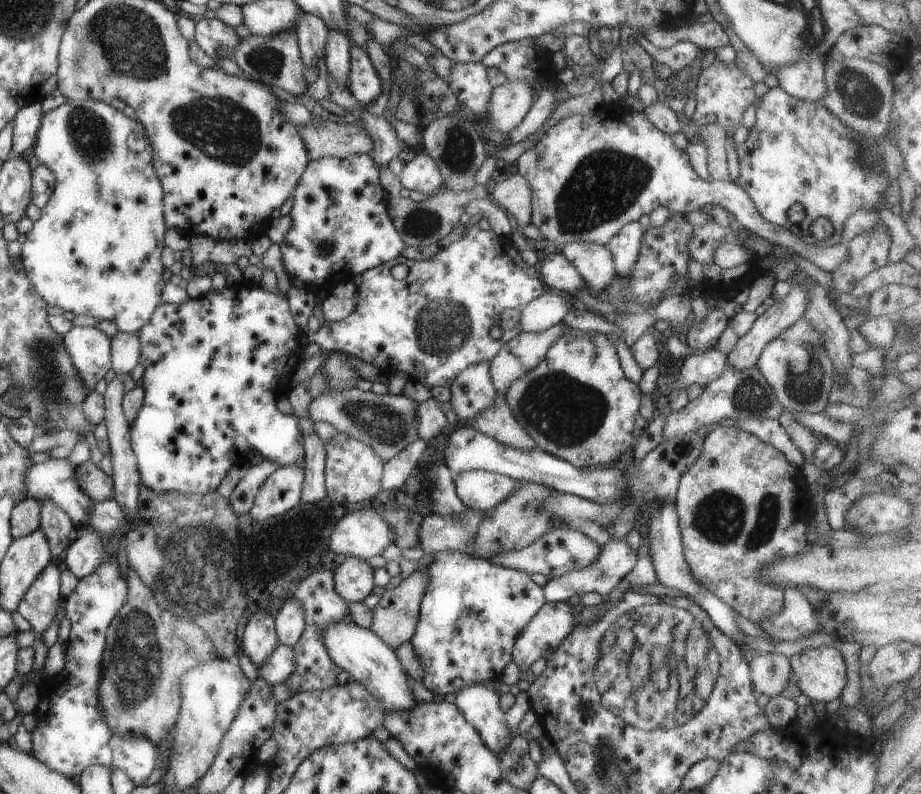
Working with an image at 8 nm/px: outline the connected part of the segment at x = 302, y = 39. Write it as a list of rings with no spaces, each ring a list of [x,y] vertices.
[[[300,13],[295,28],[300,54],[306,66],[316,66],[316,60],[325,54],[329,28],[314,13]]]

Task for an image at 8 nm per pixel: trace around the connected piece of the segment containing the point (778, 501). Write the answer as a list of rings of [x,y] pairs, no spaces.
[[[714,425],[705,436],[702,452],[682,475],[675,496],[684,556],[692,574],[736,613],[759,624],[775,615],[784,604],[784,589],[766,583],[759,574],[782,557],[806,549],[806,529],[810,517],[809,484],[802,470],[794,466],[771,444],[762,442],[740,427]]]

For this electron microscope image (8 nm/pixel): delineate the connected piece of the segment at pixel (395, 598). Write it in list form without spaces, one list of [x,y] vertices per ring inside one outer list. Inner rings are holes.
[[[428,568],[415,570],[399,585],[387,588],[379,603],[372,609],[372,623],[369,629],[375,632],[390,648],[396,650],[401,644],[410,641],[415,633],[419,622],[421,600],[428,581]]]

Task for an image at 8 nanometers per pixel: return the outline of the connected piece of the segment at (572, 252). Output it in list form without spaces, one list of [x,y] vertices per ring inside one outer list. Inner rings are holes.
[[[573,242],[560,251],[578,269],[592,296],[605,293],[616,277],[612,253],[607,245]]]

